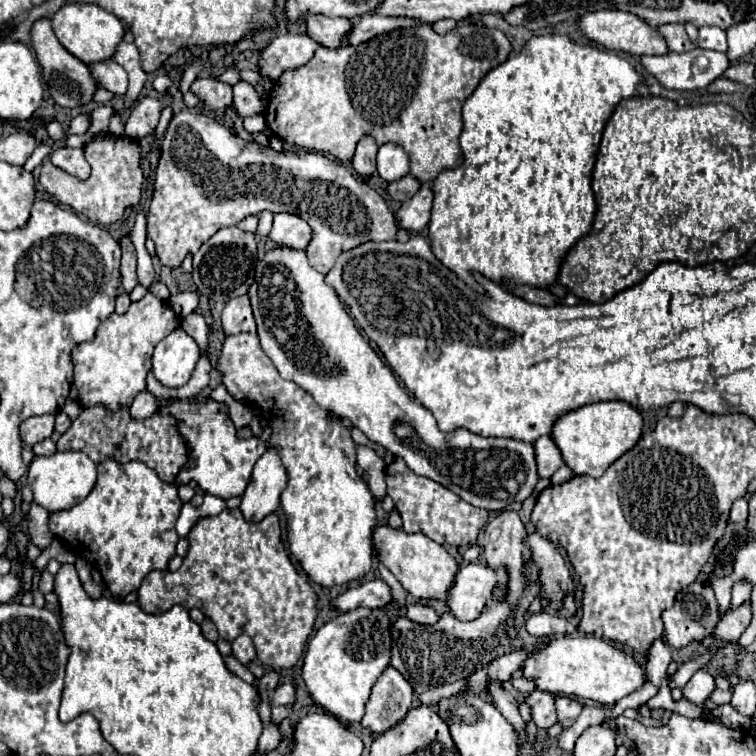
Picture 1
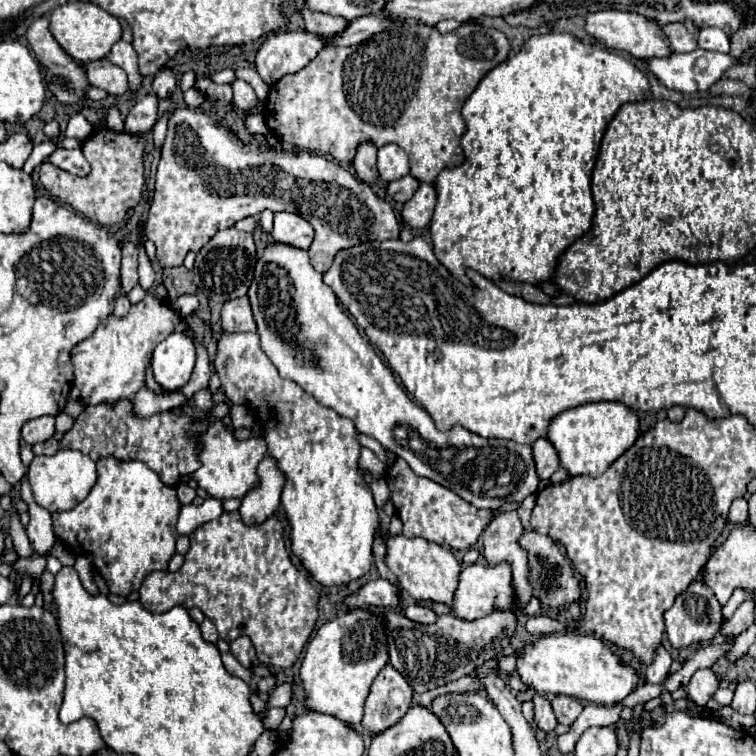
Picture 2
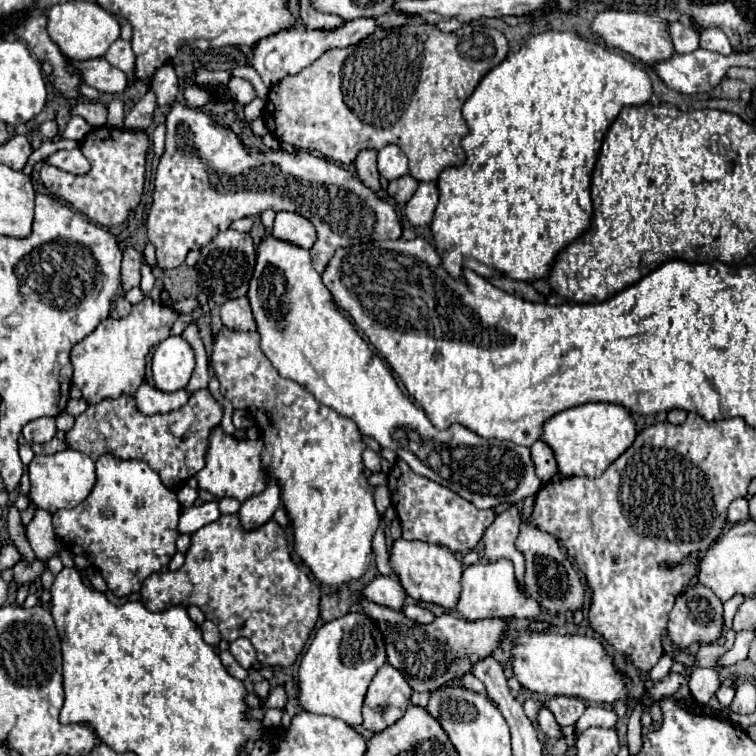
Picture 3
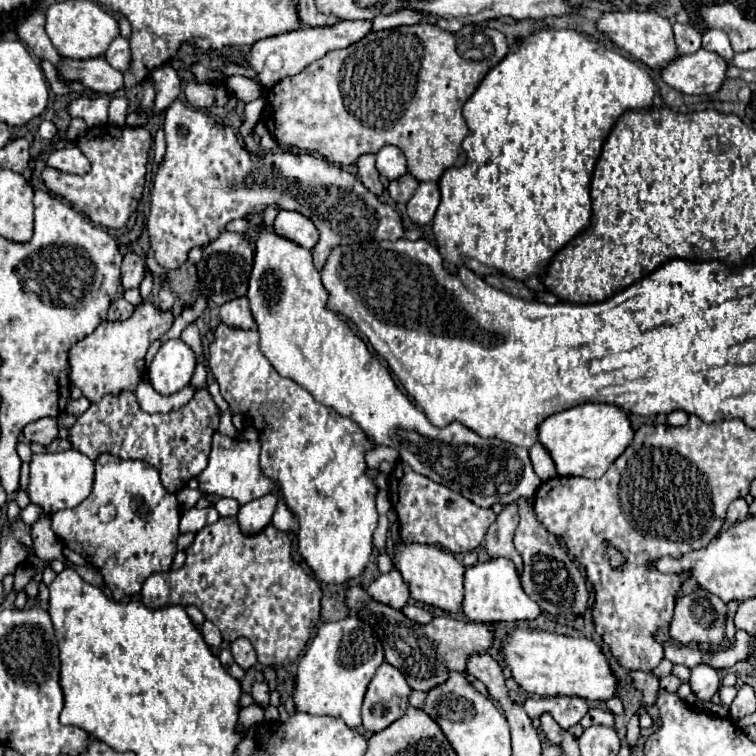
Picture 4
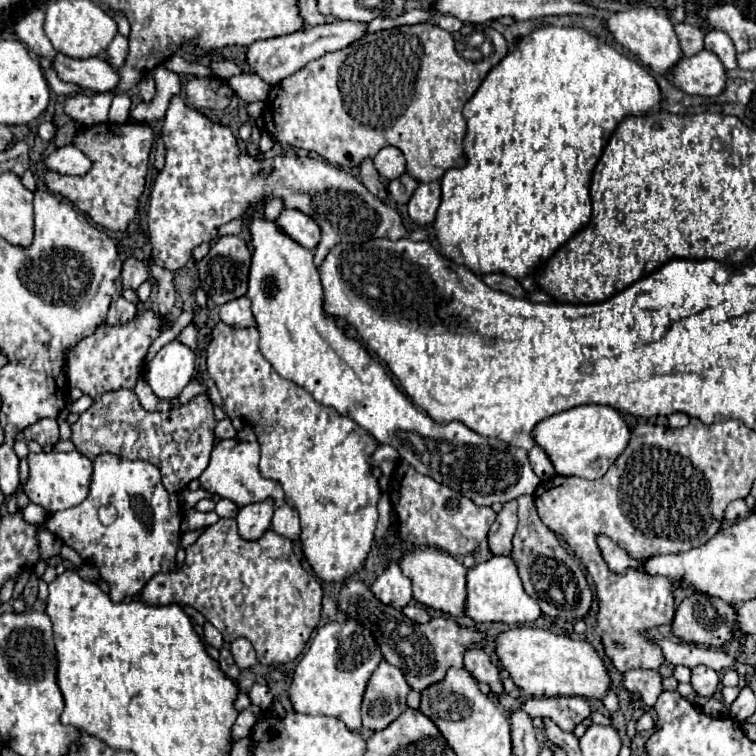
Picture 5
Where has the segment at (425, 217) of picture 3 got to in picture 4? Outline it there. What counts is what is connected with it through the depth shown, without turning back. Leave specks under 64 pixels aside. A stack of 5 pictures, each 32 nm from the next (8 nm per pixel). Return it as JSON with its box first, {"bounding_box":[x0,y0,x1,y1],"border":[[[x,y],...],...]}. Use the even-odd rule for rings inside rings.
{"bounding_box":[408,182,440,226],"border":[[[420,182],[418,190],[408,202],[408,218],[418,226],[426,226],[434,220],[438,204],[440,204],[438,182]]]}

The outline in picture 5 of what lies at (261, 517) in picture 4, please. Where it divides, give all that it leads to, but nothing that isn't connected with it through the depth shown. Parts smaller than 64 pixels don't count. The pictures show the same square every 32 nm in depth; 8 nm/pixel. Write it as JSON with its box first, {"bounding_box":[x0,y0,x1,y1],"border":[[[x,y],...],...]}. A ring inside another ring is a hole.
{"bounding_box":[236,500,274,542],"border":[[[264,500],[264,504],[250,504],[248,508],[240,508],[236,516],[240,538],[248,542],[260,540],[264,532],[270,528],[272,512],[274,512],[272,500]]]}

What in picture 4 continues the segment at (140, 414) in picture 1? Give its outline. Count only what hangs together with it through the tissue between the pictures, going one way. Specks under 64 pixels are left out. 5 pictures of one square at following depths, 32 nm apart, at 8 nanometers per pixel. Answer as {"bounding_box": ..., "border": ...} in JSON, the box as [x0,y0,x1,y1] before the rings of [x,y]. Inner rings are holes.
{"bounding_box":[136,380,198,414],"border":[[[142,380],[136,388],[136,398],[138,398],[138,404],[144,412],[154,414],[154,412],[170,412],[170,410],[182,408],[196,392],[198,392],[198,388],[190,384],[172,396],[160,396],[154,392],[154,388],[146,380]]]}

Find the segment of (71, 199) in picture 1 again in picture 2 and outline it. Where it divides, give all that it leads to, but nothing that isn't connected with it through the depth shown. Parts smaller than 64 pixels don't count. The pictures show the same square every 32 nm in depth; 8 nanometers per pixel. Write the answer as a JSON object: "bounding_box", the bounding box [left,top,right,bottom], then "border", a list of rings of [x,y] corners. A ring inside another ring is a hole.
{"bounding_box":[40,128,146,226],"border":[[[110,128],[94,130],[84,142],[82,152],[92,164],[92,172],[86,177],[78,177],[44,161],[40,169],[40,182],[48,194],[64,204],[70,204],[76,212],[84,214],[88,220],[112,226],[126,218],[142,196],[144,186],[144,148],[146,140],[140,134],[114,132]]]}

